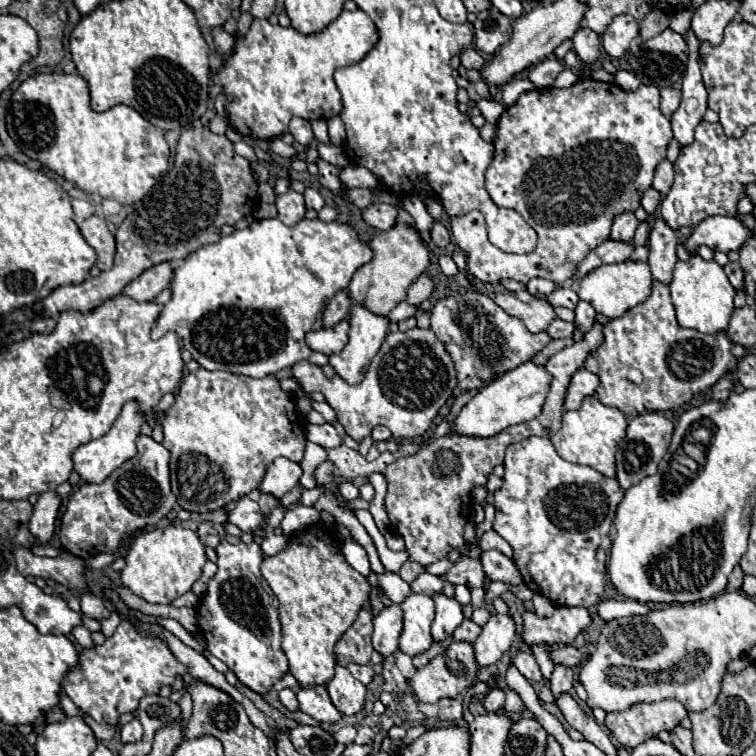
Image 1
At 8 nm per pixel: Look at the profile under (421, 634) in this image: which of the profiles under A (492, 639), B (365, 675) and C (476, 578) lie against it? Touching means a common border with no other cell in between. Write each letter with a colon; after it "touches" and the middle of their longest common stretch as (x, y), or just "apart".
A: apart
B: apart
C: apart

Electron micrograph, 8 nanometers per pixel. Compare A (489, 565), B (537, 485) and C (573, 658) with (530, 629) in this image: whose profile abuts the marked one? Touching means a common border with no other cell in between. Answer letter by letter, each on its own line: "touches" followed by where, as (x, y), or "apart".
A: apart
B: touches (572, 606)
C: touches (561, 644)

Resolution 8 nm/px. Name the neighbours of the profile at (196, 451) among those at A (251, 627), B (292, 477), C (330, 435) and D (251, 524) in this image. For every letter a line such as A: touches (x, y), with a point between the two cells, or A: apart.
A: apart
B: touches (271, 462)
C: touches (304, 432)
D: touches (237, 499)

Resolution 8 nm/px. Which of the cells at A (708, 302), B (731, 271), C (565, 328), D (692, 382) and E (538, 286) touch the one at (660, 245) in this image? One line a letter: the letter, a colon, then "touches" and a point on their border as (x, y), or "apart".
A: touches (672, 272)
B: apart
C: apart
D: touches (661, 281)
E: apart

